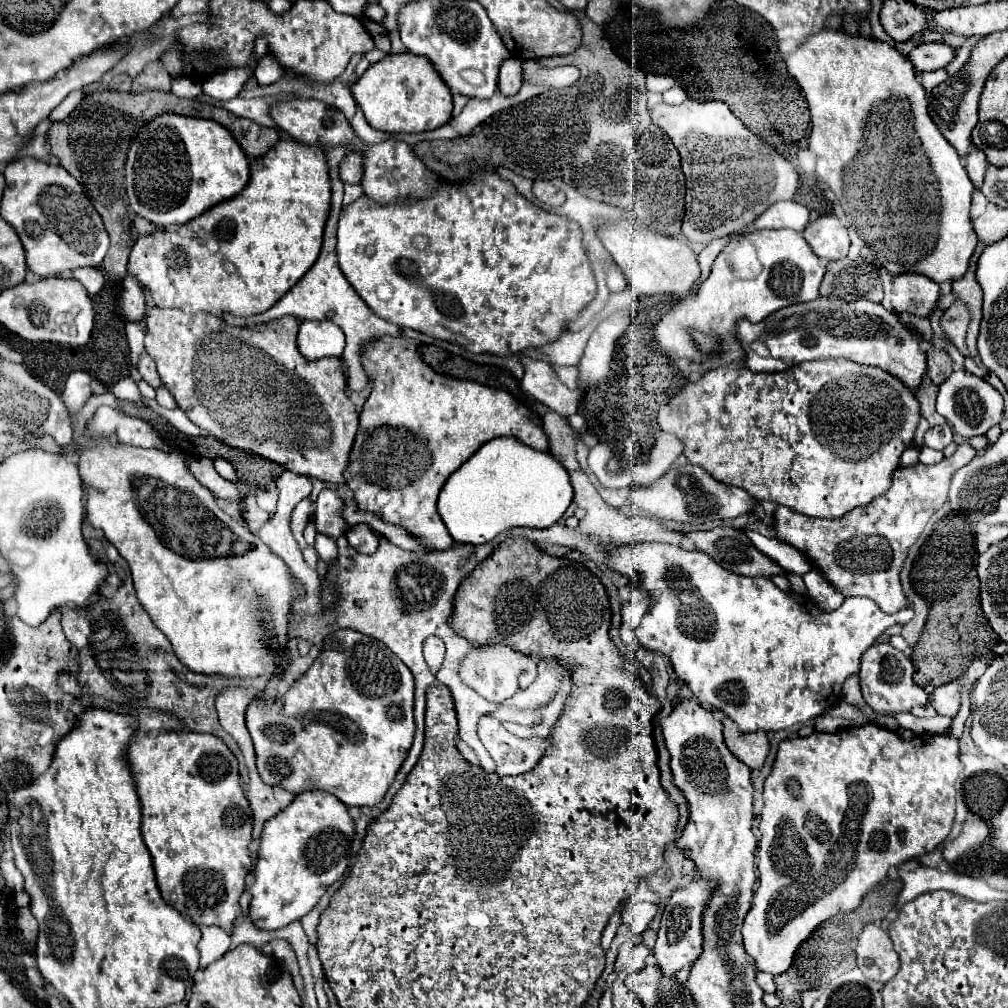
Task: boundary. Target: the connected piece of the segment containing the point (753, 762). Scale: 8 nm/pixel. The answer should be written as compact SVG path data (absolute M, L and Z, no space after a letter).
M723 717L723 737L731 753L751 769L761 769L769 755L769 735L763 731L743 733L731 719Z

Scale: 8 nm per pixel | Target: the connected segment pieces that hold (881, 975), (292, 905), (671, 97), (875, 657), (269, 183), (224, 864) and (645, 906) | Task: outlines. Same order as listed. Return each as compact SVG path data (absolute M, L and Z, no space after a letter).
M865 925L855 953L859 969L873 981L887 983L899 969L899 955L893 951L893 943L877 925Z
M325 791L299 793L293 803L269 819L261 833L259 859L255 863L255 881L249 887L249 917L259 929L281 929L307 915L349 865L355 823L347 807Z
M675 85L671 89L663 93L664 101L669 104L681 104L687 98L688 95L685 89L683 89L683 87L681 87L680 85Z
M875 643L871 645L863 659L861 659L861 691L863 691L863 699L865 703L877 711L877 713L899 713L899 711L909 711L915 705L927 705L927 693L923 687L919 687L913 681L913 663L911 659L897 651L893 645L889 643Z
M279 139L263 157L257 157L249 165L247 187L207 213L181 225L177 231L163 231L159 235L147 235L139 239L129 257L129 271L139 283L151 291L157 307L175 307L185 313L207 311L217 317L233 313L239 317L263 313L279 301L315 263L323 227L331 207L331 183L327 157L321 147L303 145L293 139Z
M173 731L173 733L159 733L157 737L143 737L137 743L131 743L127 747L127 763L137 787L137 795L141 801L141 835L143 841L149 849L151 859L153 861L153 869L155 877L157 877L157 887L161 891L161 897L173 905L177 911L183 911L191 917L193 923L197 925L219 925L223 929L231 929L233 921L241 915L241 907L239 907L239 897L245 891L245 877L251 871L251 859L249 859L249 843L251 843L251 831L253 831L253 815L251 815L251 807L249 801L241 789L239 783L239 771L237 771L237 759L235 755L229 751L229 747L225 747L223 741L219 741L215 735L209 733L193 733L193 731Z
M629 903L623 913L623 921L629 925L631 933L641 935L647 929L647 925L653 921L655 913L657 905L653 903Z

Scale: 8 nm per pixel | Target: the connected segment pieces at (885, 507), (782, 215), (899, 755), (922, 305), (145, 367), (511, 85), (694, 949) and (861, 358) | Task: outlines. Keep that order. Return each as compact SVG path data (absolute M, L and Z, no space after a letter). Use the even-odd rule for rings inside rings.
M961 443L951 457L937 465L915 463L901 467L893 473L893 483L883 495L837 519L813 519L777 505L773 529L779 541L791 543L803 551L813 567L819 569L841 595L869 597L883 613L897 613L899 609L911 607L899 581L907 551L919 539L931 515L948 501L949 485L955 471L967 465L975 455L977 451L969 443Z
M781 201L771 205L761 217L757 217L749 231L755 229L779 229L779 227L787 227L787 229L795 229L795 231L803 231L803 227L809 223L809 209L803 207L801 203L795 201Z
M873 723L863 725L863 727L849 727L845 731L837 731L837 733L813 733L809 737L795 737L795 739L787 739L779 745L771 775L765 779L765 789L763 789L763 811L761 811L761 823L759 823L759 845L757 845L757 867L759 867L759 887L753 895L753 905L749 909L749 913L745 915L743 921L743 947L747 951L747 955L753 957L757 971L765 971L771 975L781 975L785 973L785 969L789 969L793 955L797 951L797 947L829 917L835 917L839 913L847 913L847 911L855 911L861 905L863 895L875 887L877 883L881 883L887 877L887 871L903 861L915 859L923 853L933 851L947 835L949 829L953 825L953 817L955 817L955 779L959 775L959 771L963 769L961 761L959 761L959 741L949 737L949 735L917 735L913 739L901 739L895 731L877 727ZM829 855L835 855L835 865L827 865Z
M897 275L893 279L893 309L929 317L937 309L939 285L925 275Z
M143 355L143 357L141 357L137 369L139 369L141 377L143 377L149 385L153 385L153 389L159 389L159 387L163 385L163 383L161 383L161 377L159 377L159 373L157 373L157 369L155 369L155 361L153 361L149 355Z
M511 57L499 69L499 91L505 97L511 97L511 95L515 95L521 89L521 83L523 83L523 77L521 77L521 61Z
M693 879L685 889L677 889L667 901L665 913L661 917L661 927L657 933L657 943L653 947L653 955L663 977L673 977L677 971L689 967L701 955L701 915L711 895L709 891L713 889L713 883L707 883L705 879Z
M817 297L809 303L797 303L791 307L785 307L777 313L771 313L761 323L747 323L739 321L737 325L739 339L747 351L747 359L741 361L751 371L787 371L803 361L817 361L817 359L851 359L861 365L879 367L893 377L897 377L909 391L917 393L923 381L923 375L927 371L927 353L921 349L917 337L913 335L913 329L907 327L897 313L889 313L881 303L873 303L867 299L855 299L855 301L843 301L843 299L829 299L829 297Z

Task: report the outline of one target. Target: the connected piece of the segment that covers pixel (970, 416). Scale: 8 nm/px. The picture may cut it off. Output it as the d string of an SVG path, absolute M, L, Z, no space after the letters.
M955 371L943 385L937 397L937 413L943 415L951 427L963 437L971 439L975 435L985 435L1003 417L1003 397L985 379L979 379L967 371Z

